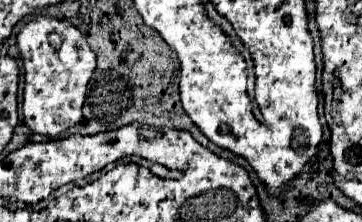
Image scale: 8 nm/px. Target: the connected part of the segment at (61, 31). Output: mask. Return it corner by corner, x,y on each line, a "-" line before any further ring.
40,16
18,34
18,52
24,64
24,124
42,136
60,136
82,120
82,104
96,68
96,56
78,28
64,20

